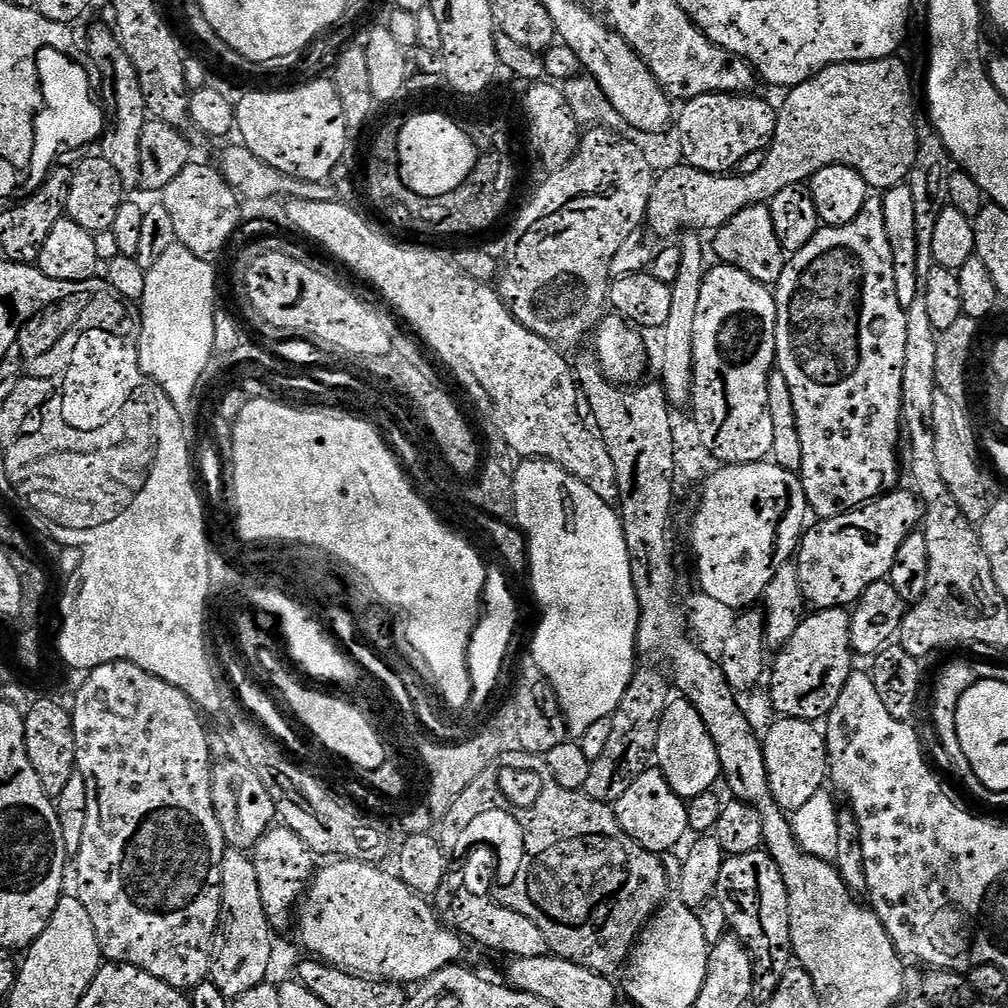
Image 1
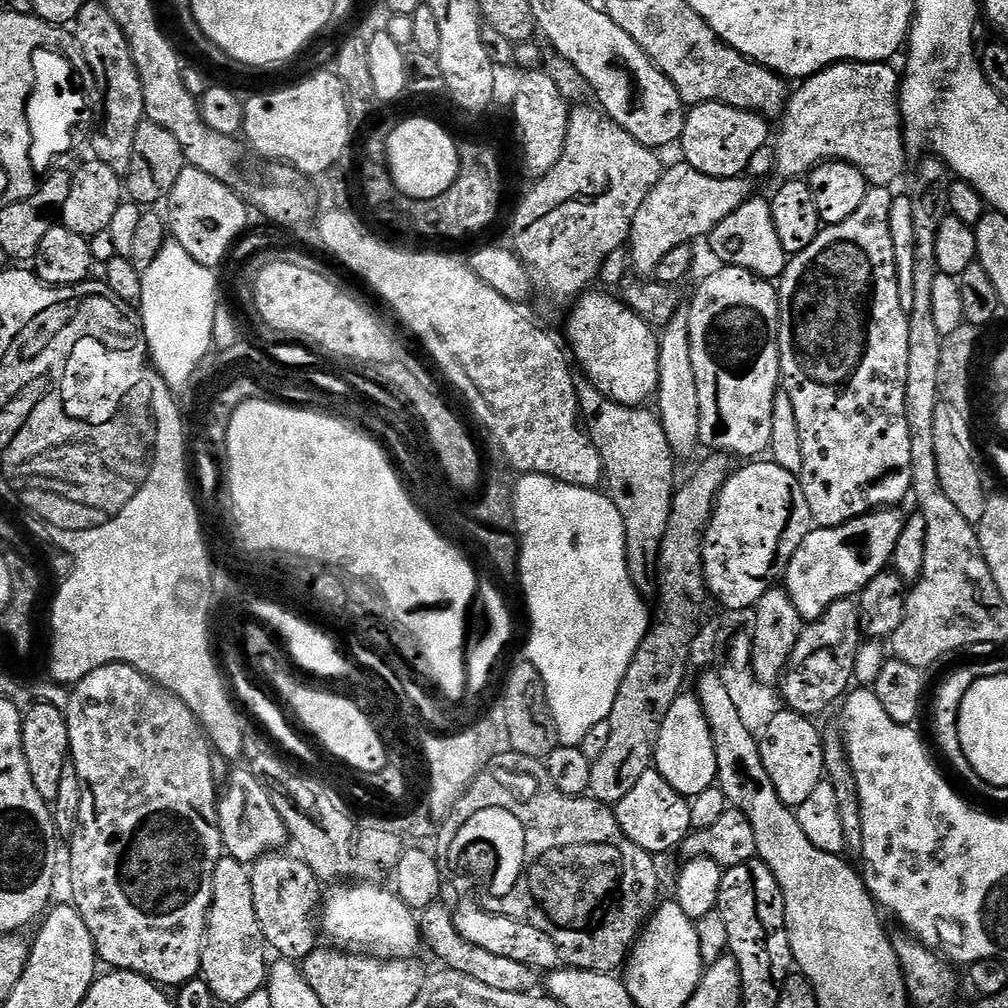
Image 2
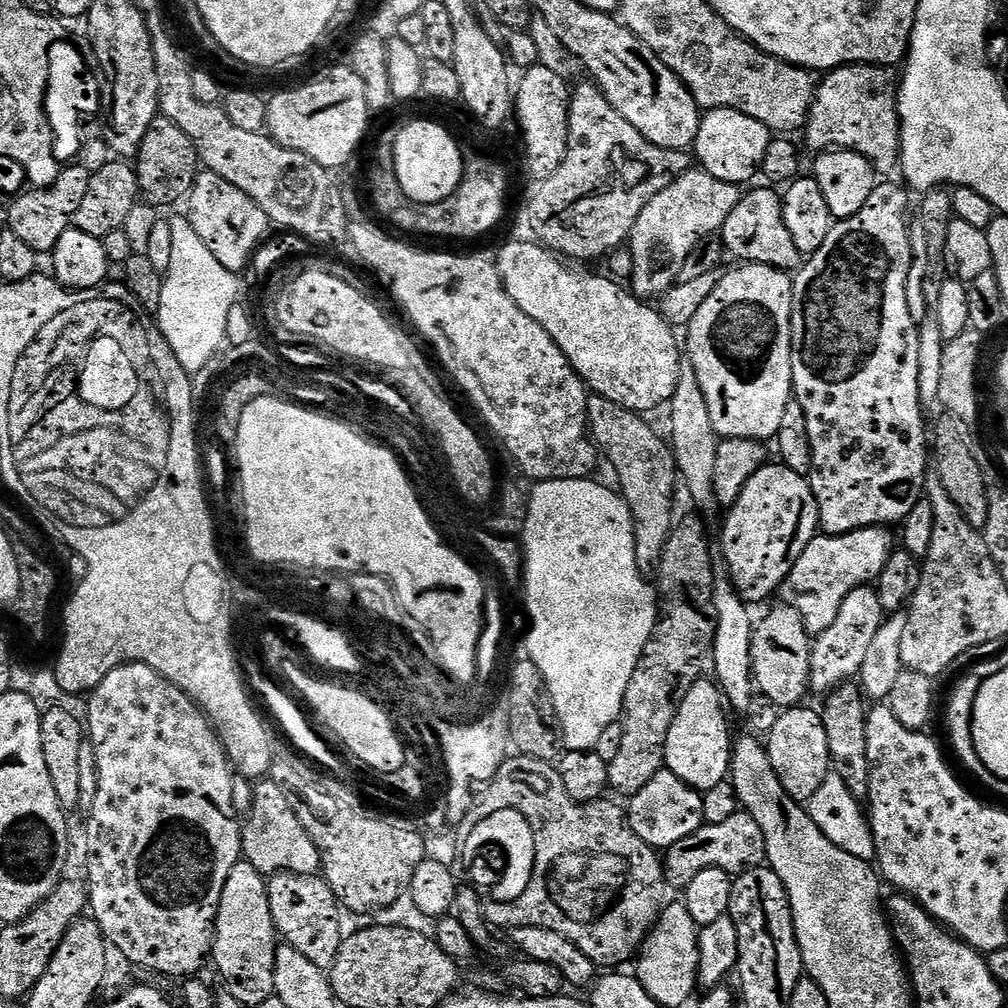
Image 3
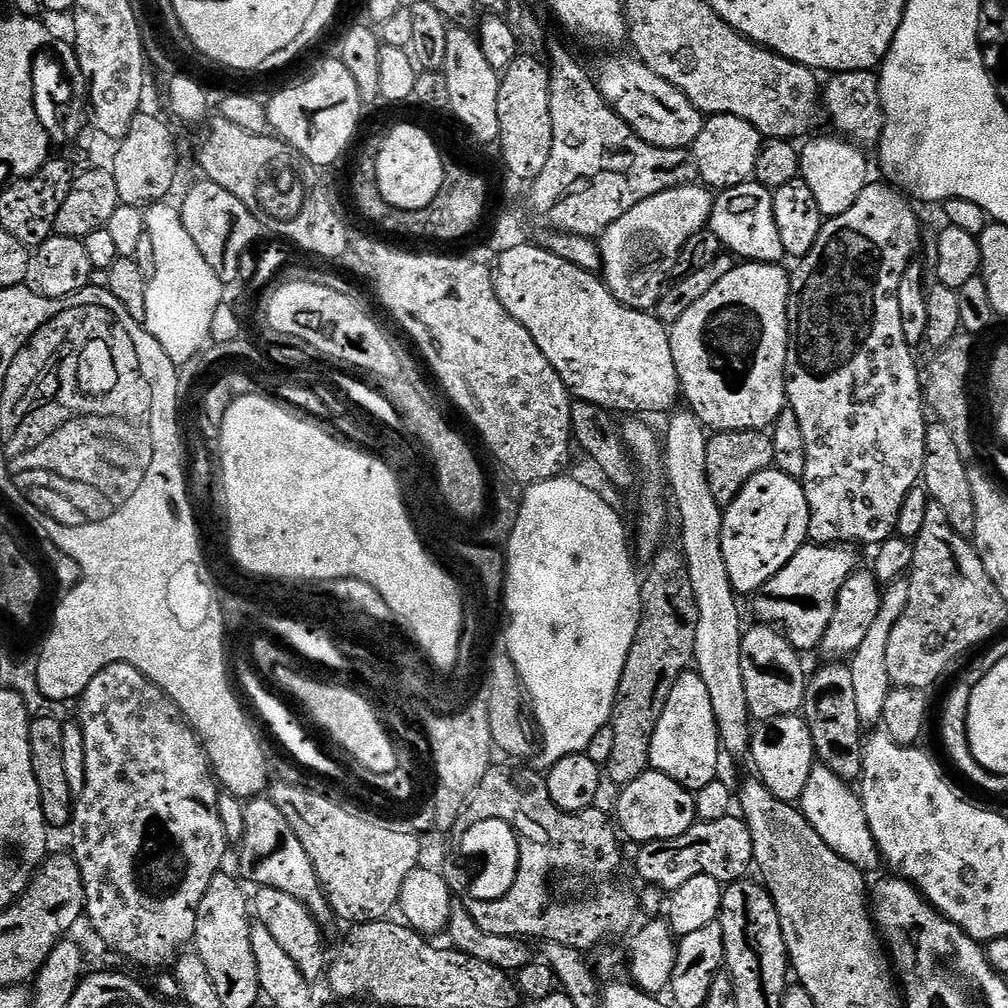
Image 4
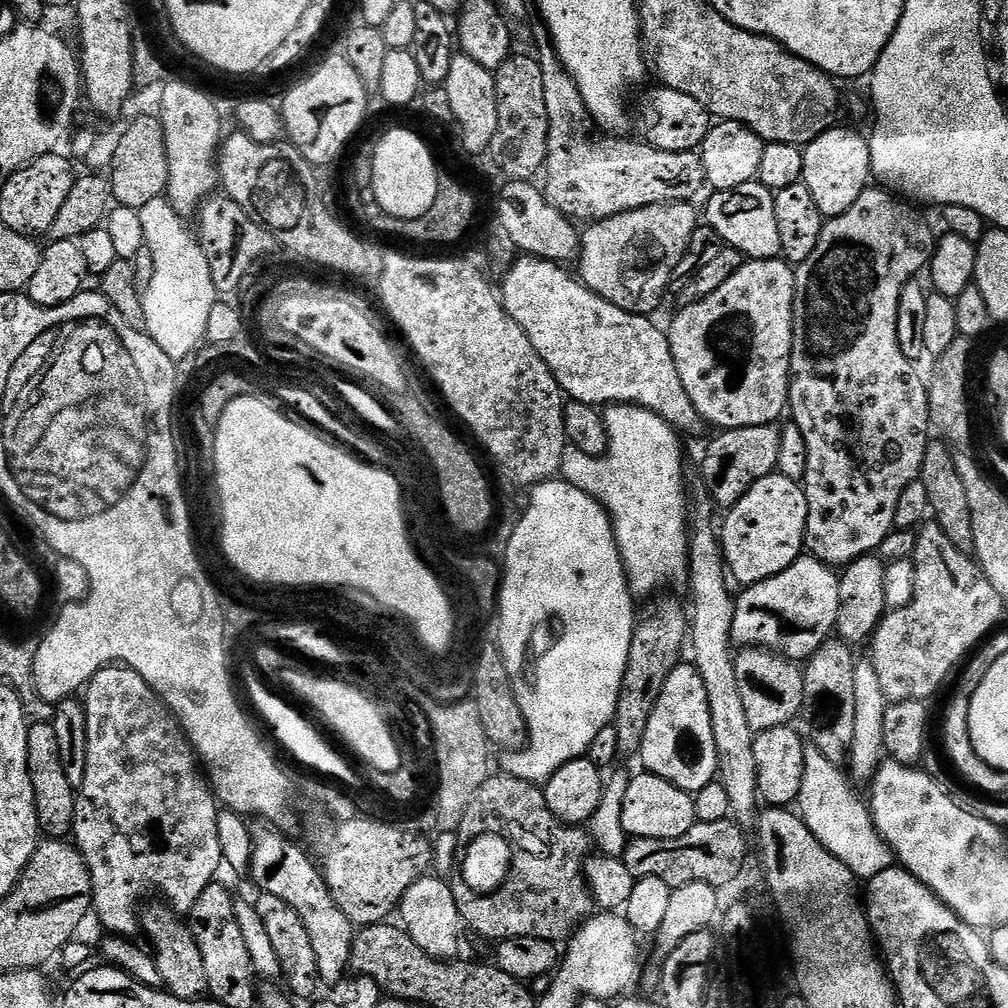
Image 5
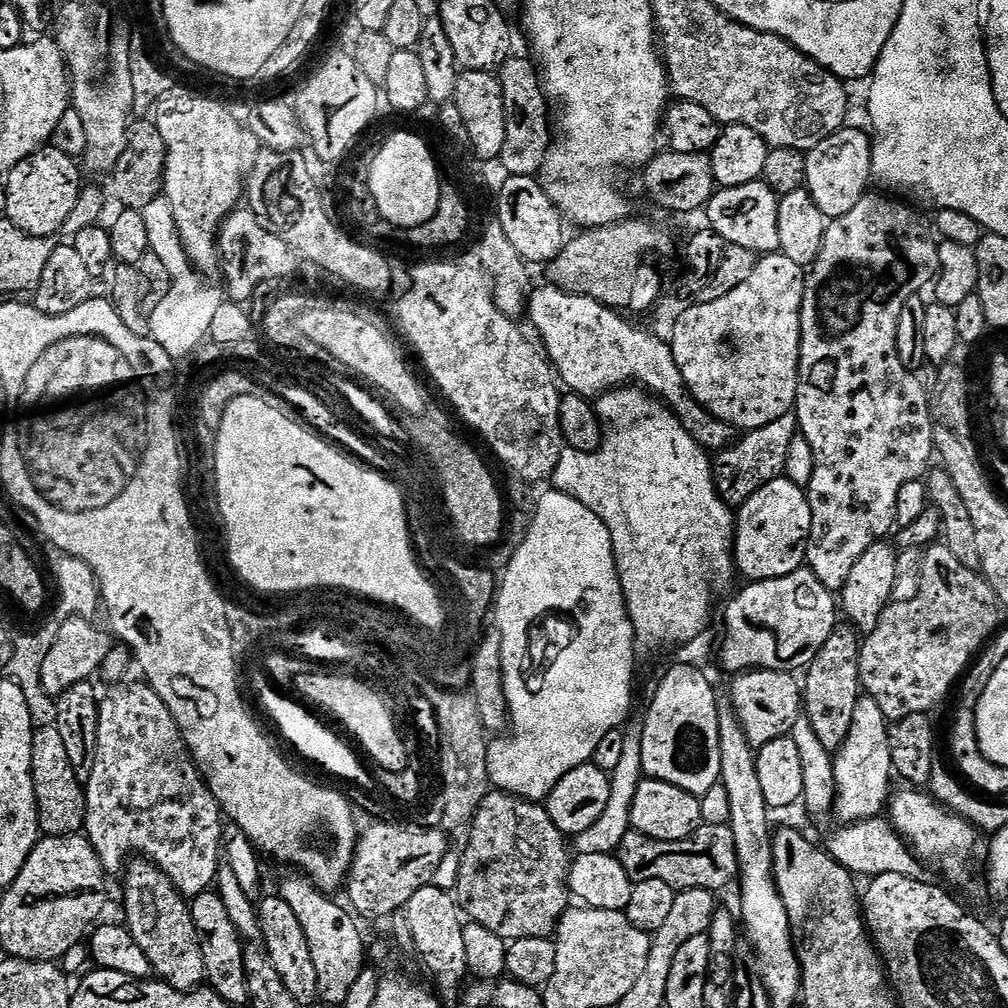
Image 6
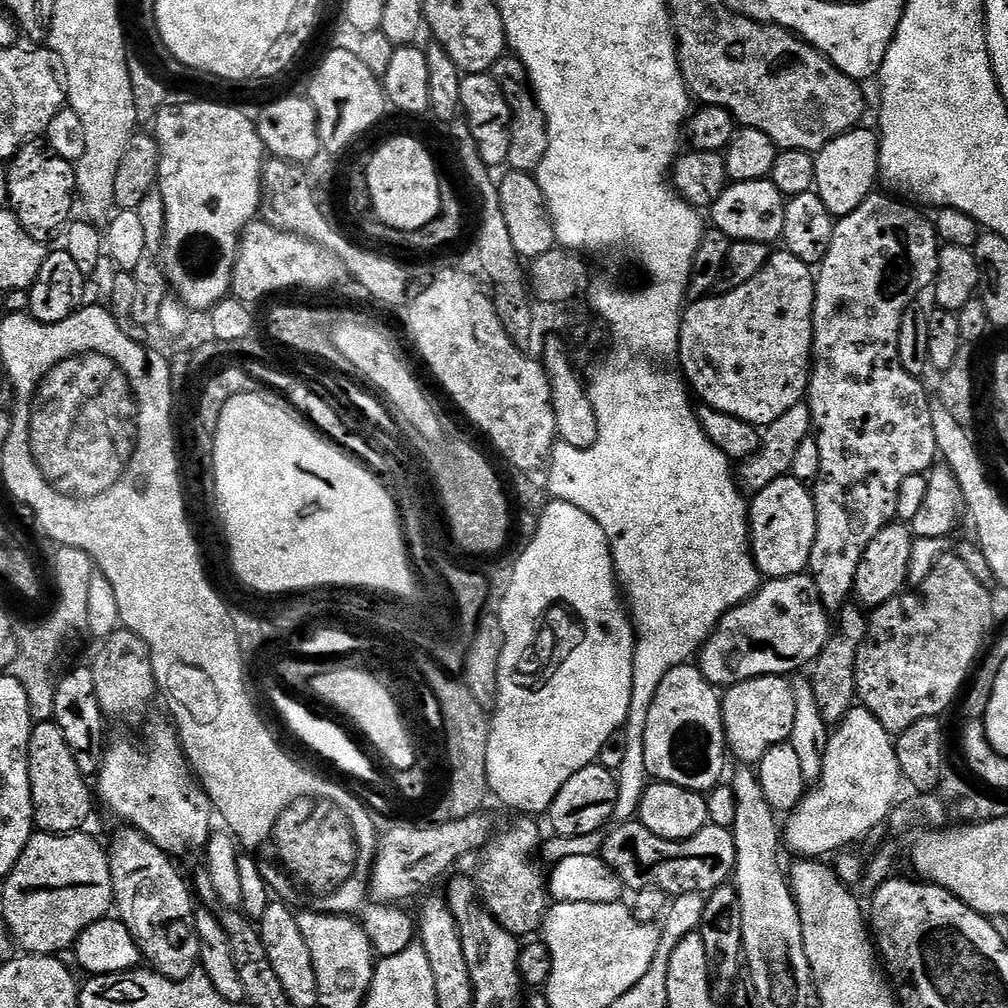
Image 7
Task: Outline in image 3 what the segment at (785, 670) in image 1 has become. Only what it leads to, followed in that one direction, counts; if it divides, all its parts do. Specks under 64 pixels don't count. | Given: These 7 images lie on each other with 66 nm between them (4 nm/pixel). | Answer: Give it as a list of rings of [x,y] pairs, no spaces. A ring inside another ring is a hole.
[[[871,587],[855,588],[846,594],[846,598],[842,598],[842,606],[838,606],[834,622],[830,622],[830,626],[822,630],[810,644],[808,683],[812,692],[831,693],[843,685],[840,684],[843,680],[851,676],[853,679],[859,673],[862,658],[874,640],[874,634],[880,629],[883,616],[883,609]]]

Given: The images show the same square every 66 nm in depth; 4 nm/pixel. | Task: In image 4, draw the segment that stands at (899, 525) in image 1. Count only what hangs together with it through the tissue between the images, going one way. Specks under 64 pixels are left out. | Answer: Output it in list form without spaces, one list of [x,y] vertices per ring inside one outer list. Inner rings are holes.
[[[831,544],[804,545],[766,582],[760,591],[751,597],[752,612],[759,623],[775,626],[783,632],[801,654],[819,649],[824,640],[826,630],[830,626],[830,618],[834,618],[838,590],[842,590],[842,582],[857,571],[856,556],[851,547],[833,546]]]

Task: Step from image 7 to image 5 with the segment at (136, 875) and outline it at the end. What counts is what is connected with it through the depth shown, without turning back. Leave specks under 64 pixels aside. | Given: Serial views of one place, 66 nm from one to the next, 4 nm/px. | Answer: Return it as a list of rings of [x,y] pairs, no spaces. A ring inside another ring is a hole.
[[[159,902],[143,911],[140,926],[152,940],[152,950],[156,957],[156,965],[165,983],[165,989],[172,996],[183,1000],[197,1000],[209,993],[209,978],[206,975],[206,964],[202,952],[198,948],[191,927],[181,918],[181,915],[169,905]]]

